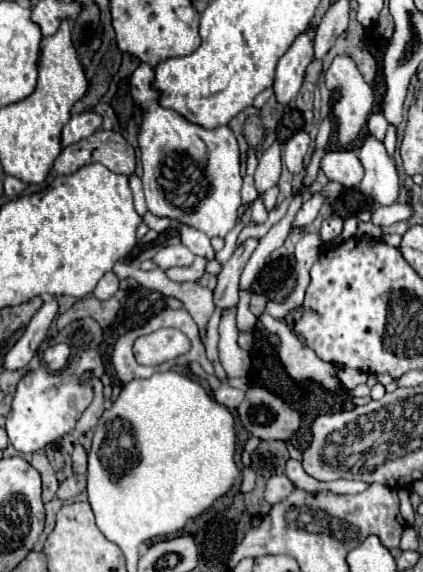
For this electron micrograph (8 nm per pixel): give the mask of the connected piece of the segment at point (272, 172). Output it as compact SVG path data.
M275 141L259 159L257 171L255 171L255 187L259 193L265 193L271 189L281 175L281 147Z

